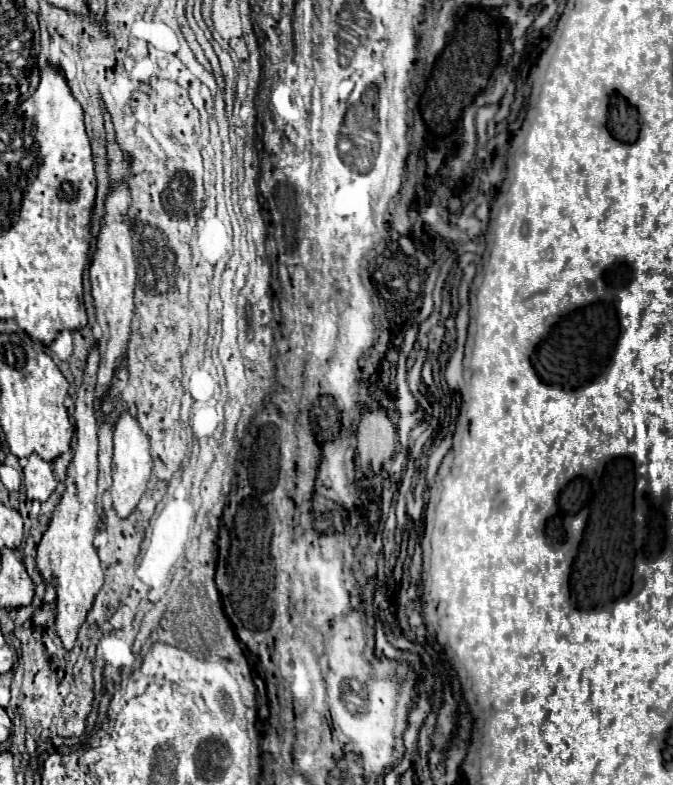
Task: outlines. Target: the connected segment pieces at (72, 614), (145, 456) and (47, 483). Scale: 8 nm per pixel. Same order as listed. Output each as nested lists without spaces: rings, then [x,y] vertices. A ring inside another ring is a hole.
[[[93,347],[83,383],[77,391],[77,449],[75,455],[67,467],[65,477],[65,493],[61,495],[59,505],[55,507],[53,519],[49,523],[47,533],[43,535],[39,547],[37,547],[37,571],[43,577],[45,585],[53,585],[57,591],[57,605],[55,605],[55,625],[57,635],[67,651],[73,649],[79,627],[85,623],[87,613],[93,607],[95,595],[103,587],[103,569],[99,563],[97,549],[93,547],[93,537],[97,533],[99,515],[95,513],[95,495],[97,495],[97,421],[95,421],[95,385],[97,385],[97,367],[99,367],[99,355],[97,347]]]
[[[123,413],[115,425],[113,433],[115,441],[115,453],[113,453],[113,487],[111,487],[111,497],[113,497],[113,509],[121,519],[129,517],[131,511],[137,507],[141,495],[145,493],[147,481],[151,477],[153,469],[153,459],[149,453],[149,437],[141,431],[137,419],[131,413]]]
[[[31,455],[25,469],[25,491],[27,491],[27,499],[37,499],[37,501],[47,501],[49,495],[55,491],[57,481],[53,477],[53,467],[51,463],[43,461],[39,455]]]

